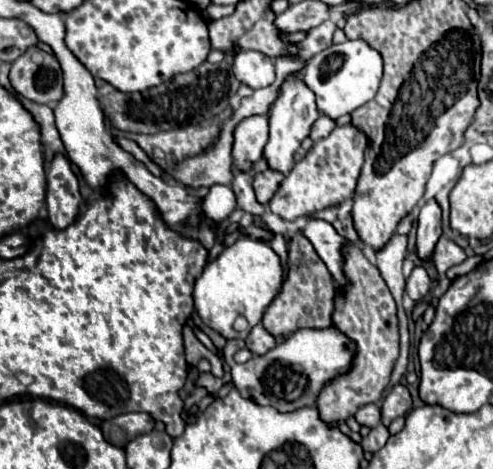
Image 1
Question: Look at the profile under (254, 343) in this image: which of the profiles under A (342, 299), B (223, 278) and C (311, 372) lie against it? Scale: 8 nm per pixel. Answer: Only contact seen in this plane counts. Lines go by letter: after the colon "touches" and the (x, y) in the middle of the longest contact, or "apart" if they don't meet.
A: apart
B: touches (249, 329)
C: touches (266, 352)

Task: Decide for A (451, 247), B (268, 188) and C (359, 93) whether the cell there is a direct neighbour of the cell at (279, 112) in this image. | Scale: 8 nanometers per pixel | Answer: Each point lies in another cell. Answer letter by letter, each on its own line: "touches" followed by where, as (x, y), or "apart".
A: apart
B: touches (278, 170)
C: touches (314, 95)

